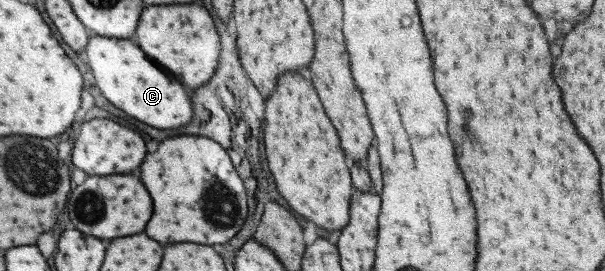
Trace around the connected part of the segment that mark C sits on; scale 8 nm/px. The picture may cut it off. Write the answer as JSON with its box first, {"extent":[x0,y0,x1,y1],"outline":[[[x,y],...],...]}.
{"extent":[83,36,191,130],"outline":[[[89,36],[83,49],[87,66],[95,79],[94,86],[103,92],[103,96],[115,108],[157,130],[182,128],[191,120],[191,104],[183,86],[167,78],[151,60],[147,60],[147,56],[133,39],[116,40]]]}

